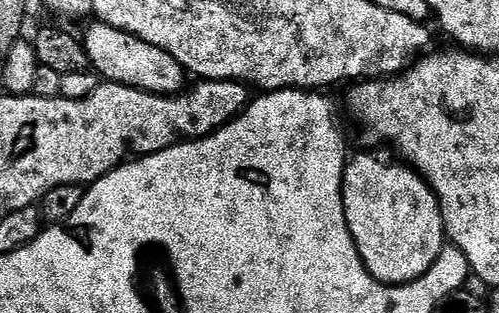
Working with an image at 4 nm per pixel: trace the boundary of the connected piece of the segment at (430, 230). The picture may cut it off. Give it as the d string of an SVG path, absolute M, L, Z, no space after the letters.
M363 152L346 163L341 185L348 230L355 240L364 266L377 280L392 286L413 282L423 276L447 242L437 194L414 168L396 161L392 163L389 157L377 152Z

